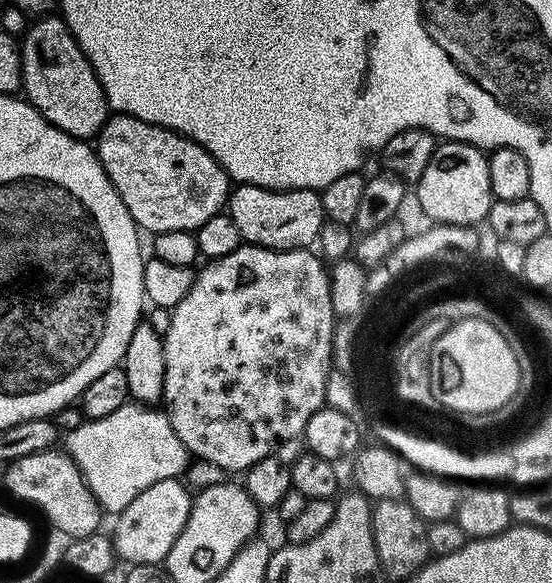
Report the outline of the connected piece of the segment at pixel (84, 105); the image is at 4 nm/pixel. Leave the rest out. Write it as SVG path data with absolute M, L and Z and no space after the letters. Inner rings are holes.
M44 16L28 25L19 51L23 61L22 93L42 118L74 138L94 139L107 123L107 97L95 69L81 52L67 23L59 16Z

